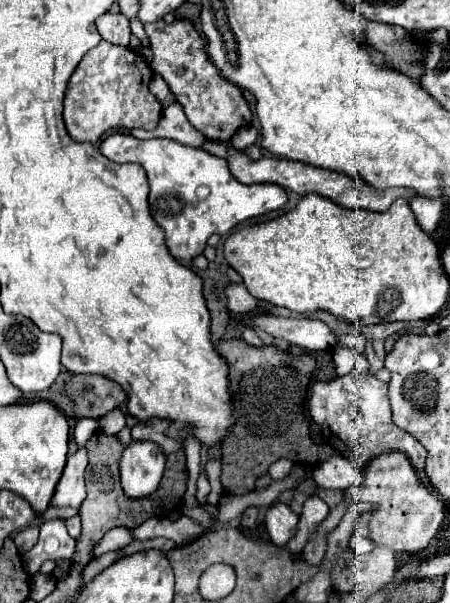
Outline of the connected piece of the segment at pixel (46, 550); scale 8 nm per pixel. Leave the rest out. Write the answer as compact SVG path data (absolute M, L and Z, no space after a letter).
M55 518L44 522L39 527L37 544L23 556L25 572L33 576L45 560L61 560L61 558L75 558L77 556L77 542L69 536L63 518Z

